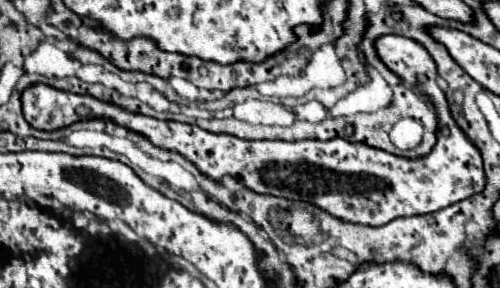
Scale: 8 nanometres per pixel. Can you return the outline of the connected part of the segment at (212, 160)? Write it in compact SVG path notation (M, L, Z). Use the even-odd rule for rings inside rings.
M382 35L374 41L374 47L380 61L392 73L396 73L408 87L416 87L420 93L428 95L430 103L438 113L436 145L426 157L398 157L382 149L374 149L366 143L350 143L339 137L328 141L238 139L226 133L210 133L196 125L160 121L140 113L130 113L118 105L98 101L96 97L66 93L44 83L36 83L24 89L20 101L24 117L34 129L54 131L90 117L106 117L148 137L158 147L182 153L214 181L220 181L222 175L230 173L238 177L244 187L256 193L268 193L276 197L312 203L328 211L330 215L350 223L378 227L390 223L396 217L432 213L474 193L480 193L484 189L482 155L452 119L446 95L436 83L436 65L432 57L422 45L400 35ZM374 217L382 217L382 221L374 221Z

